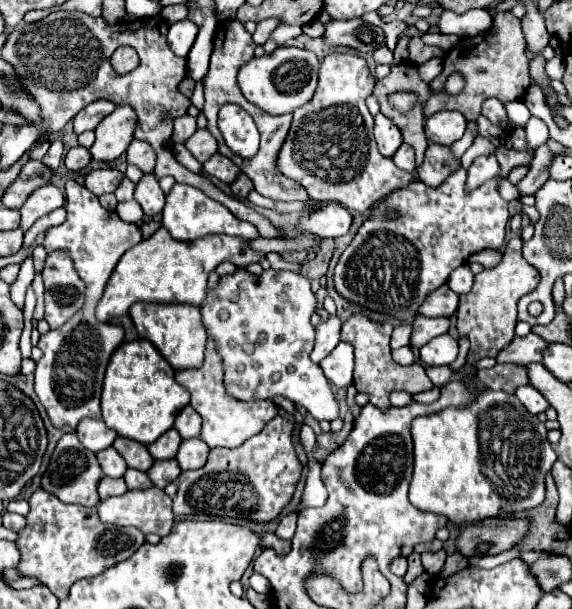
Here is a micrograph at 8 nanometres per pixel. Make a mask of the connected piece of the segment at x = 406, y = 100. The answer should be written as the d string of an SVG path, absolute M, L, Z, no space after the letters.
M394 92L394 94L390 96L390 102L392 102L392 106L394 106L396 110L408 112L408 110L412 110L414 104L418 102L418 96L412 94L412 92Z

